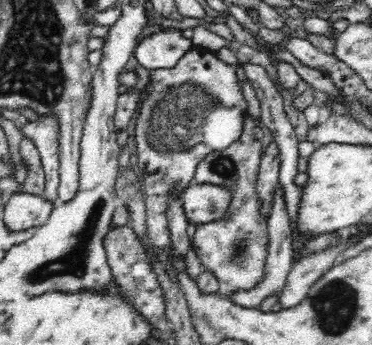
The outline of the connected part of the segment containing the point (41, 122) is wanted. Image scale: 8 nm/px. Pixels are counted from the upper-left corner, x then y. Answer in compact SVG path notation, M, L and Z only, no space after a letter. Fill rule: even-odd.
M41 115L37 122L21 124L20 131L25 137L34 141L45 170L45 187L43 199L55 204L58 201L59 163L58 126L56 118Z

